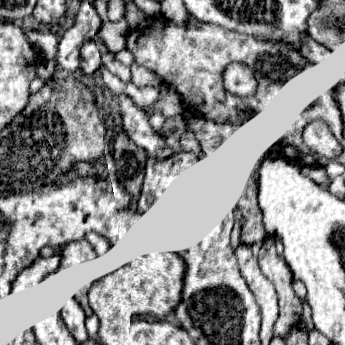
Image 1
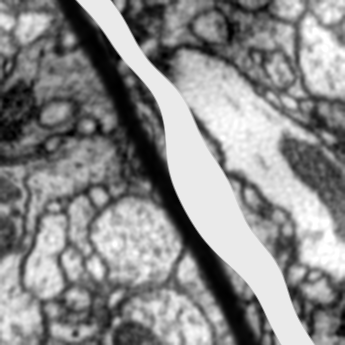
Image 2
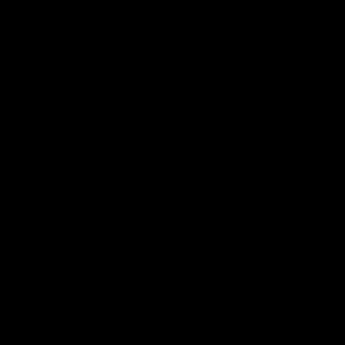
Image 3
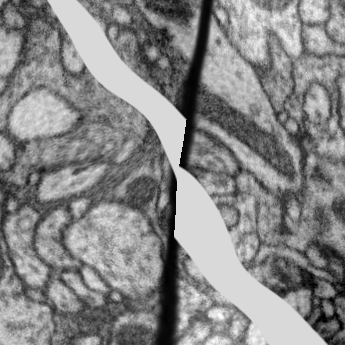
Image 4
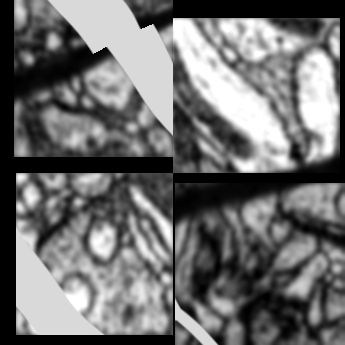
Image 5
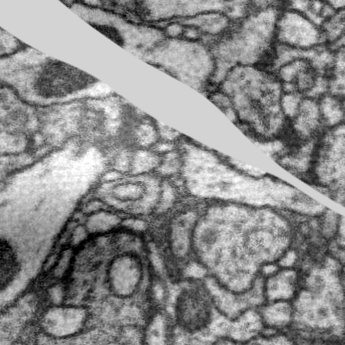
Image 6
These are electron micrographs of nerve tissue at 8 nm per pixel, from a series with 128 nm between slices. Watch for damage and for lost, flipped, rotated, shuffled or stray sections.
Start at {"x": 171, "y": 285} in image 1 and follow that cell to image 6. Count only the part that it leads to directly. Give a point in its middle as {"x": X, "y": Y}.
{"x": 234, "y": 242}

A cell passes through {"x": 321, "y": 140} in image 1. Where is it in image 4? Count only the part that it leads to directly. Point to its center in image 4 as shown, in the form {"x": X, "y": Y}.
{"x": 280, "y": 83}

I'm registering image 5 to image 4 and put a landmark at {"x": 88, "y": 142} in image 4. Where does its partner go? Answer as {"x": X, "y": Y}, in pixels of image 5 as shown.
{"x": 121, "y": 326}

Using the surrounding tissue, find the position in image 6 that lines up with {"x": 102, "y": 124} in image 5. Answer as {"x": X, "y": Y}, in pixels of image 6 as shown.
{"x": 307, "y": 240}

